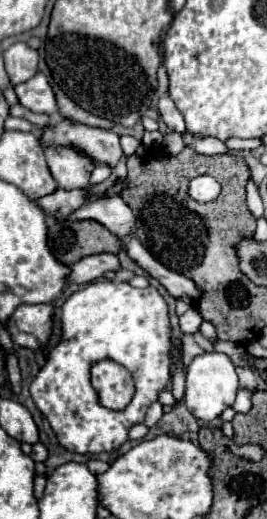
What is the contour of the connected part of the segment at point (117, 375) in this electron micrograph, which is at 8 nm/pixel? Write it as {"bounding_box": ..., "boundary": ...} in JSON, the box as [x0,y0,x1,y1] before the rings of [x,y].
{"bounding_box":[92,361,134,409],"boundary":[[[102,361],[92,367],[92,385],[100,395],[100,403],[108,409],[124,409],[134,393],[130,373],[114,361]]]}

